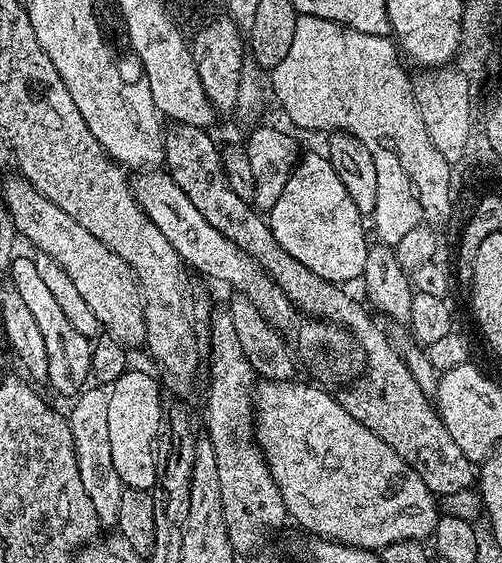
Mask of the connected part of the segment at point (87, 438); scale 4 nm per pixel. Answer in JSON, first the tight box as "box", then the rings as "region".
{"box":[67,386,126,529],"region":[[[90,386],[72,400],[73,408],[67,411],[67,418],[71,425],[71,437],[75,441],[75,457],[79,461],[79,478],[83,481],[83,489],[87,489],[91,505],[95,505],[102,528],[113,529],[117,525],[119,505],[123,502],[126,486],[121,483],[115,471],[114,458],[111,457],[110,430],[107,427],[108,399],[109,391],[104,386]]]}

